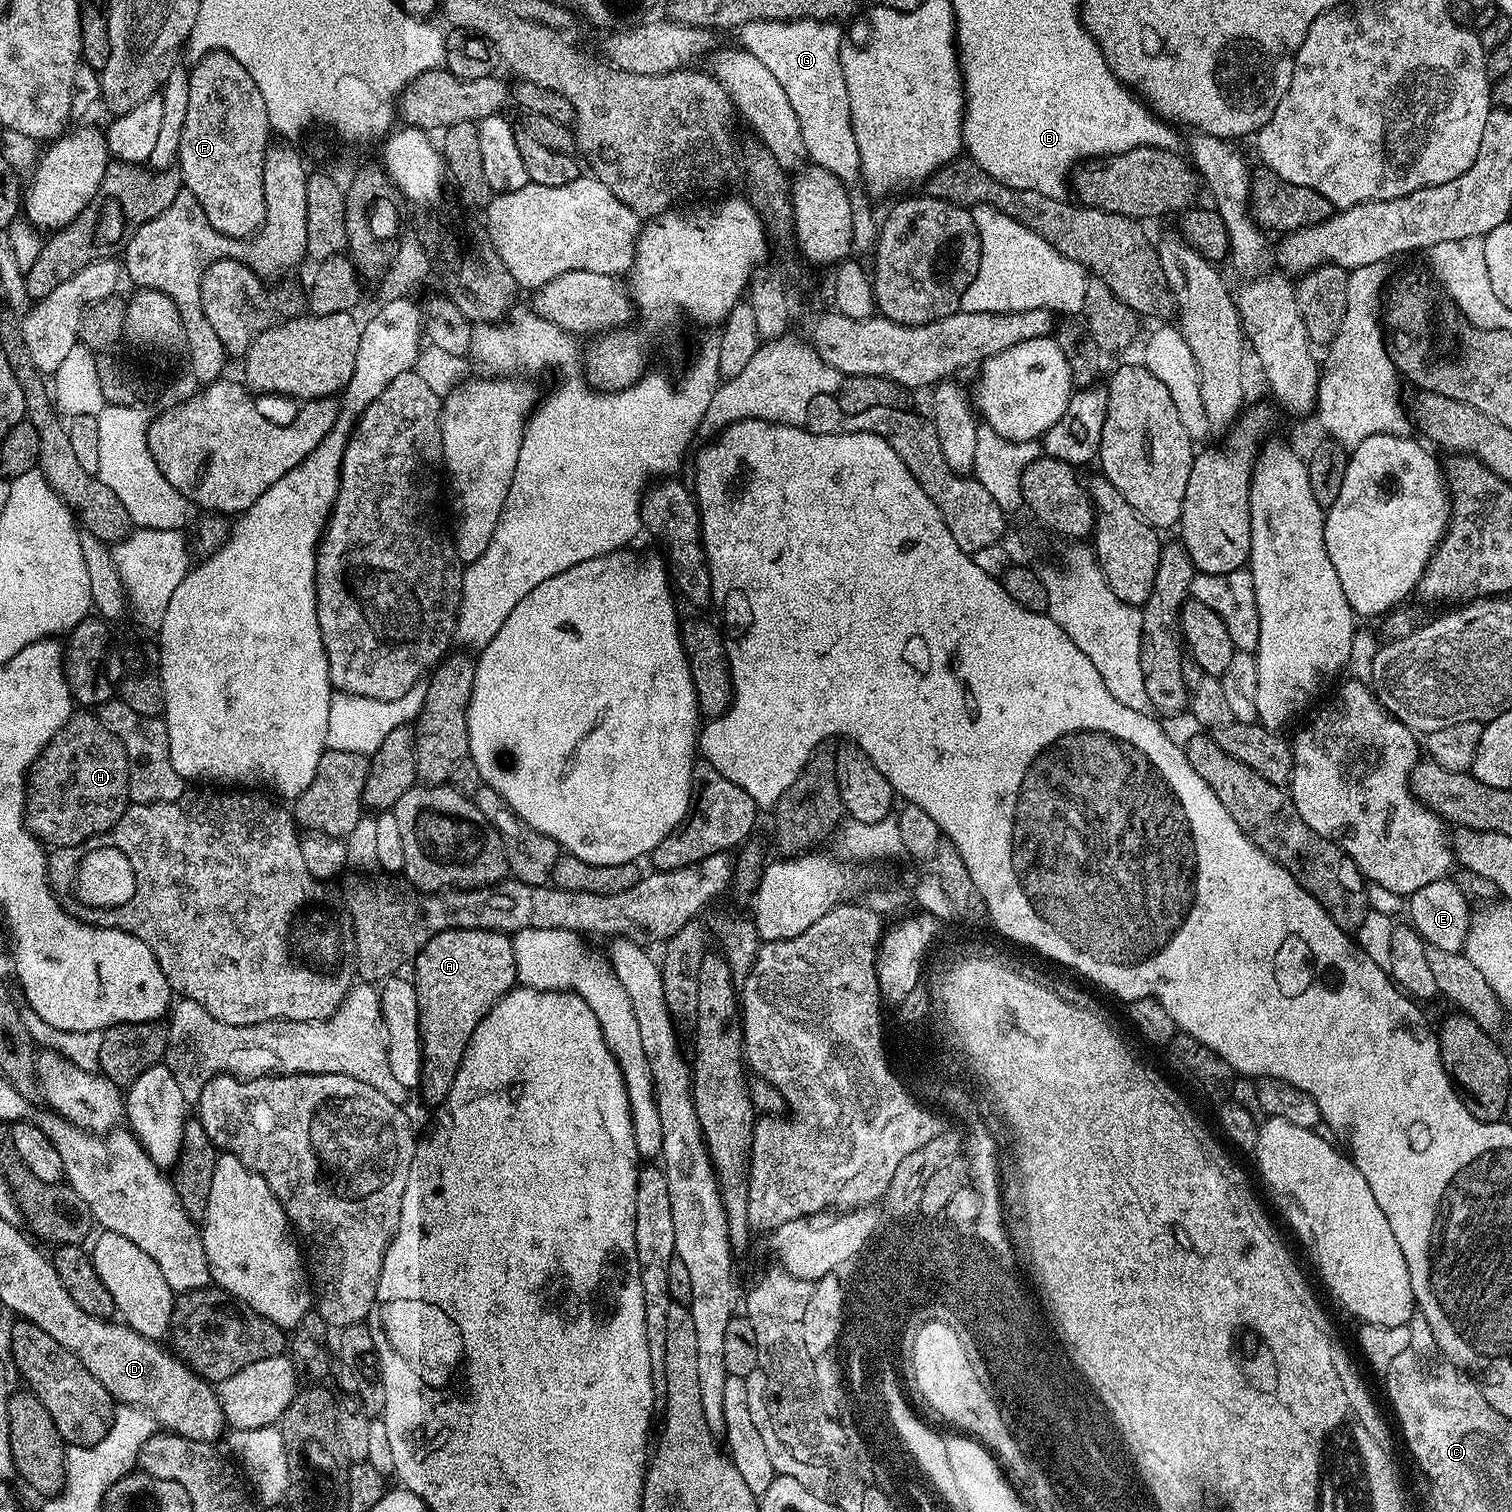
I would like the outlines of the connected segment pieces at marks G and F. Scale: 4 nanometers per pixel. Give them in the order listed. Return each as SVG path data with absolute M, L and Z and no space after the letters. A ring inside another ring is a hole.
M807 18L755 20L738 29L738 44L754 54L754 58L782 82L782 90L786 90L786 98L790 98L790 106L794 106L802 130L807 159L815 167L830 170L844 185L852 186L855 180L857 183L861 179L860 155L858 142L854 142L850 98L846 94L846 78L840 61L840 27L836 22Z
M209 52L201 60L195 61L194 67L188 73L188 89L190 90L190 107L186 110L186 126L182 126L182 142L178 157L178 171L183 187L190 194L194 194L194 198L198 198L198 206L202 206L202 210L206 214L210 226L214 226L214 230L235 240L248 240L255 237L264 227L264 219L266 218L266 194L262 190L262 170L270 147L266 102L262 102L262 93L259 92L258 86L254 86L254 78L250 78L250 74L246 74L246 68L229 52Z

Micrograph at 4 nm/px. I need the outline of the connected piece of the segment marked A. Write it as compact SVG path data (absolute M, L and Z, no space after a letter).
M446 930L426 946L416 956L416 969L410 973L410 979L416 986L418 994L418 1018L420 1019L420 1045L422 1046L422 1074L418 1095L431 1106L444 1103L450 1094L450 1086L454 1086L454 1077L458 1075L458 1066L462 1066L462 1058L466 1054L466 1046L482 1018L501 1000L507 992L517 987L516 963L514 962L514 946L512 936L490 930Z

